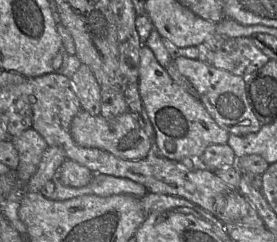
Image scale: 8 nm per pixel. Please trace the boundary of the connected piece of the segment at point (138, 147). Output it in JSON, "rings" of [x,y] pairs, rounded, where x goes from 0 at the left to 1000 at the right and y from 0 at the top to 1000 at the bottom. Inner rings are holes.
{"rings":[[[296,450],[264,488],[253,545],[282,599],[310,612],[368,616],[451,661],[527,653],[549,607],[549,579],[527,554],[498,492],[462,459],[412,488],[386,492],[365,471],[329,475]]]}

